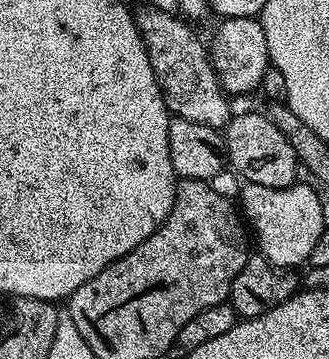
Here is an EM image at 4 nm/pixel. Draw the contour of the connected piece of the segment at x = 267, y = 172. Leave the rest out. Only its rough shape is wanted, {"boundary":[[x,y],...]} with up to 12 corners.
{"boundary":[[263,112],[223,130],[226,161],[243,180],[286,188],[298,162]]}

